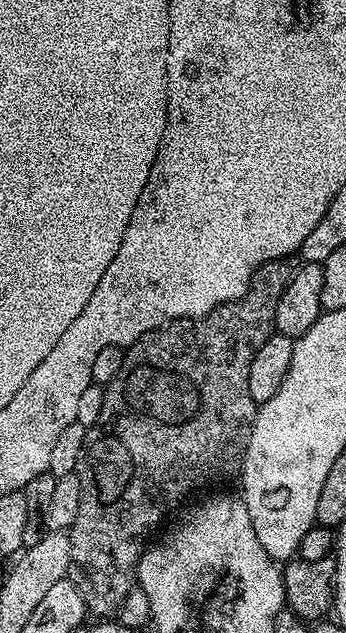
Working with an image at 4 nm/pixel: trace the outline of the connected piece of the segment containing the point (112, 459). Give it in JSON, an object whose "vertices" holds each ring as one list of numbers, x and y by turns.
{"vertices":[[278,257,259,265,259,269,255,269,243,297,227,301,223,305,211,309,211,313,200,315,198,319,174,319,173,322,155,327,146,335,142,335,140,339,136,339,134,343,128,344,123,369,119,369,116,377,104,388,105,396,103,397,103,409,99,413,99,421,85,432,81,461,75,472,81,482,79,517,75,517,73,526,67,532,71,541,71,565,69,566,68,578,73,580,79,593,83,593,86,608,92,614,94,611,97,617,116,616,117,610,120,609,127,597,127,593,135,590,137,563,147,546,145,538,164,521,165,514,172,507,179,506,192,491,201,491,204,487,211,486,212,483,225,483,228,479,233,479,236,475,238,478,242,474,247,445,253,432,253,423,259,414,259,404,251,397,251,389,247,389,247,373,251,373,251,357,255,357,255,349,259,349,259,345,263,345,263,341,267,341,267,337,274,334,277,326,275,309,279,305,279,297,283,297,283,289,287,289,295,270,294,264,291,265,289,262,288,258]]}

